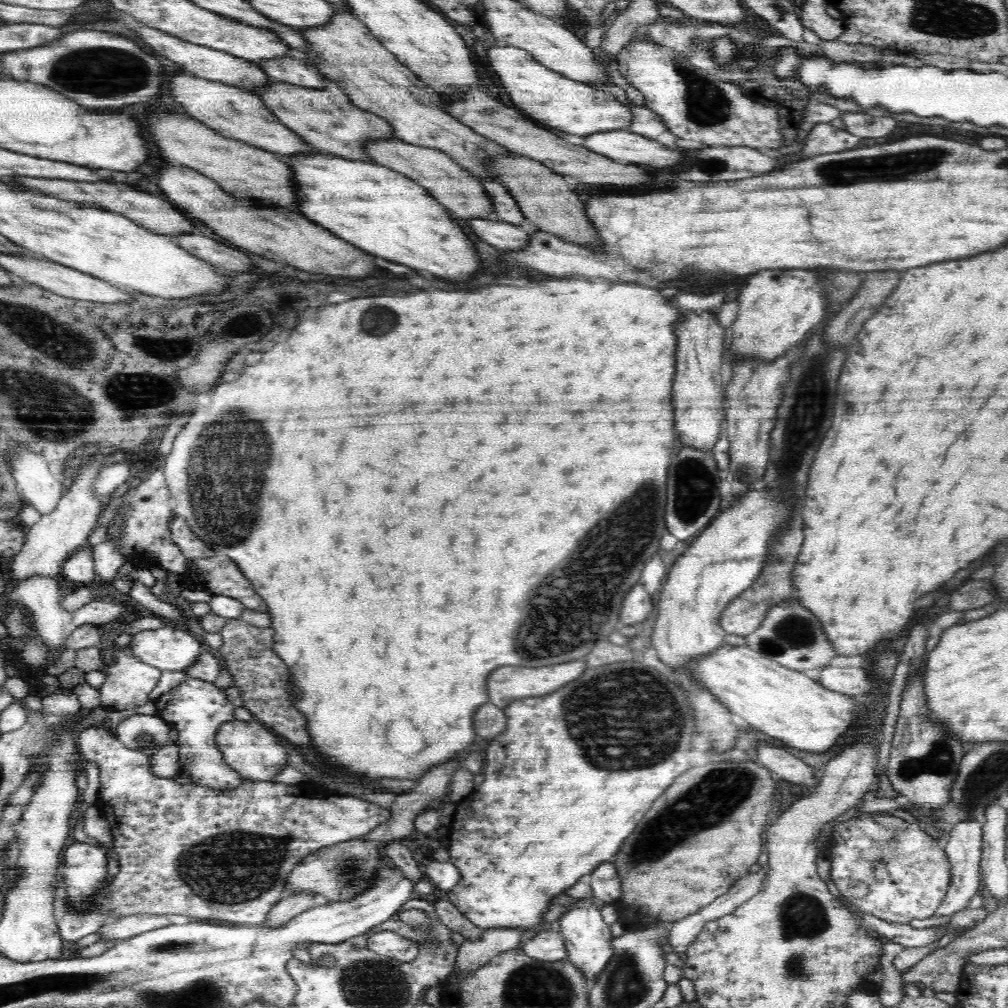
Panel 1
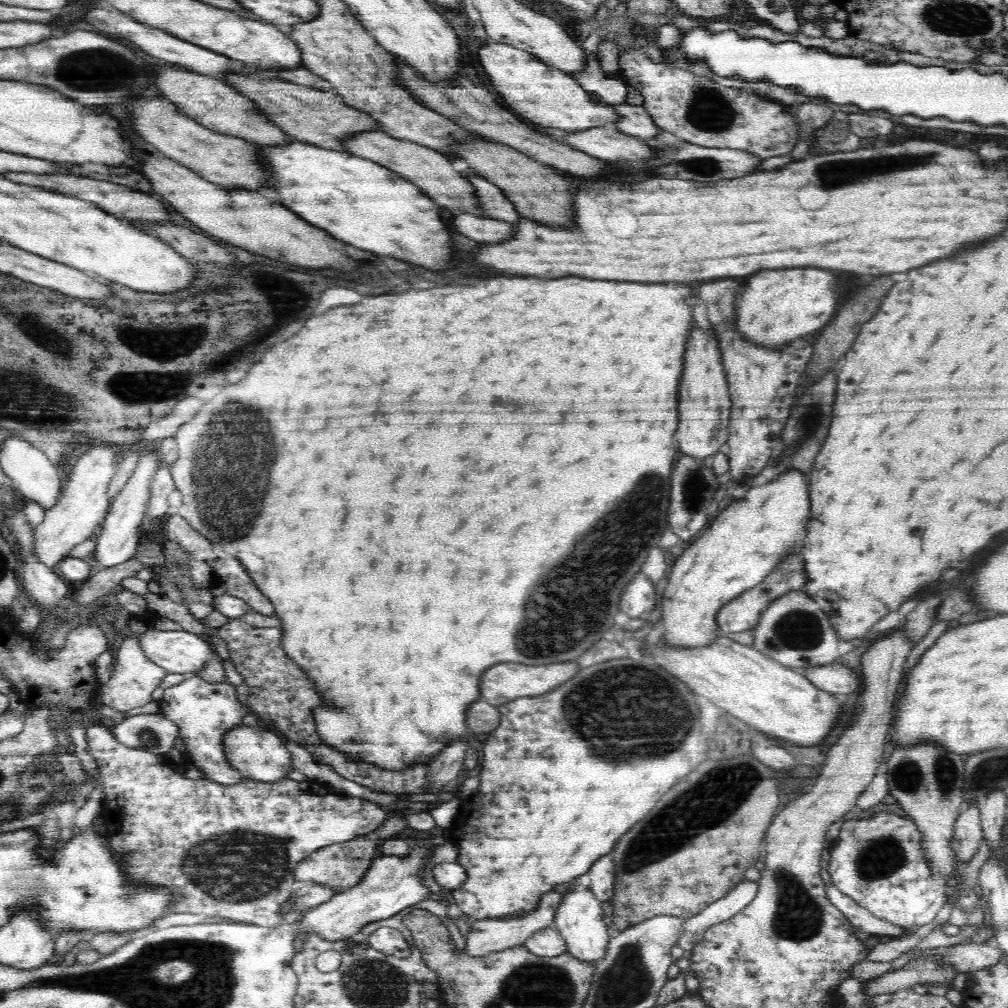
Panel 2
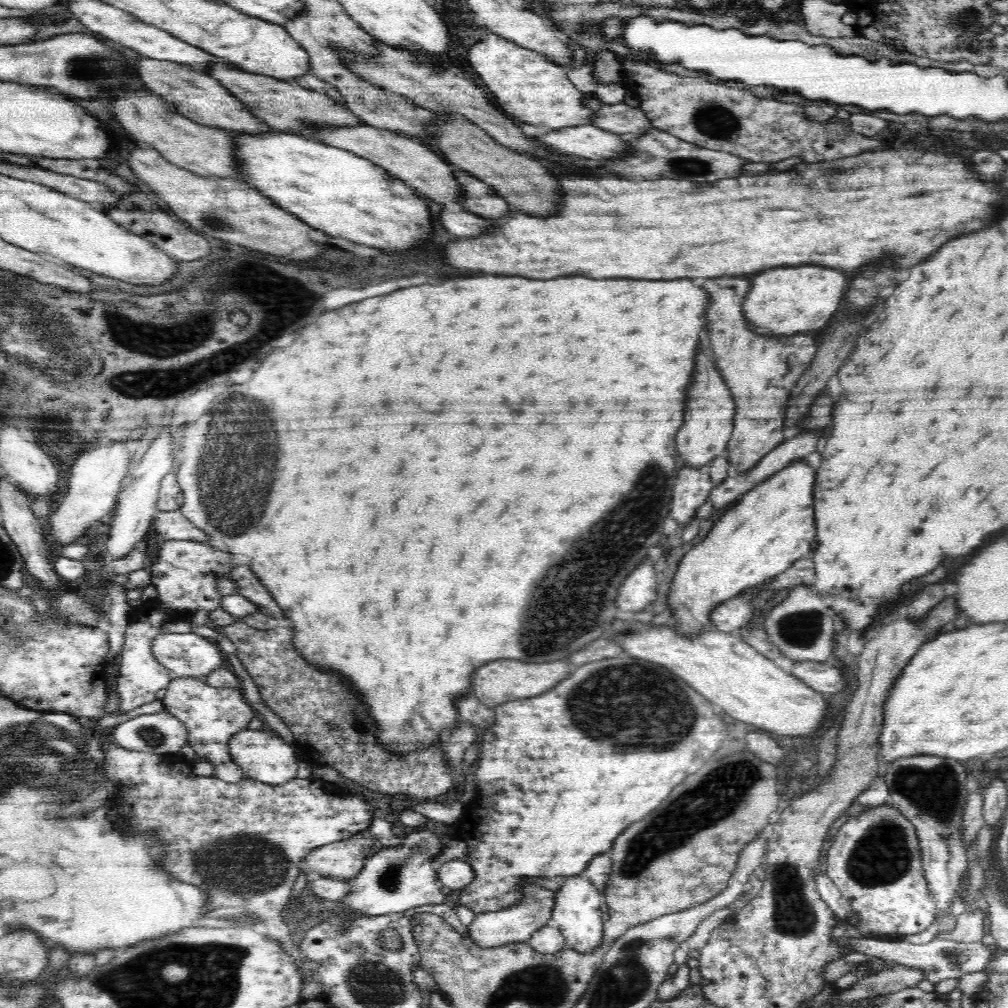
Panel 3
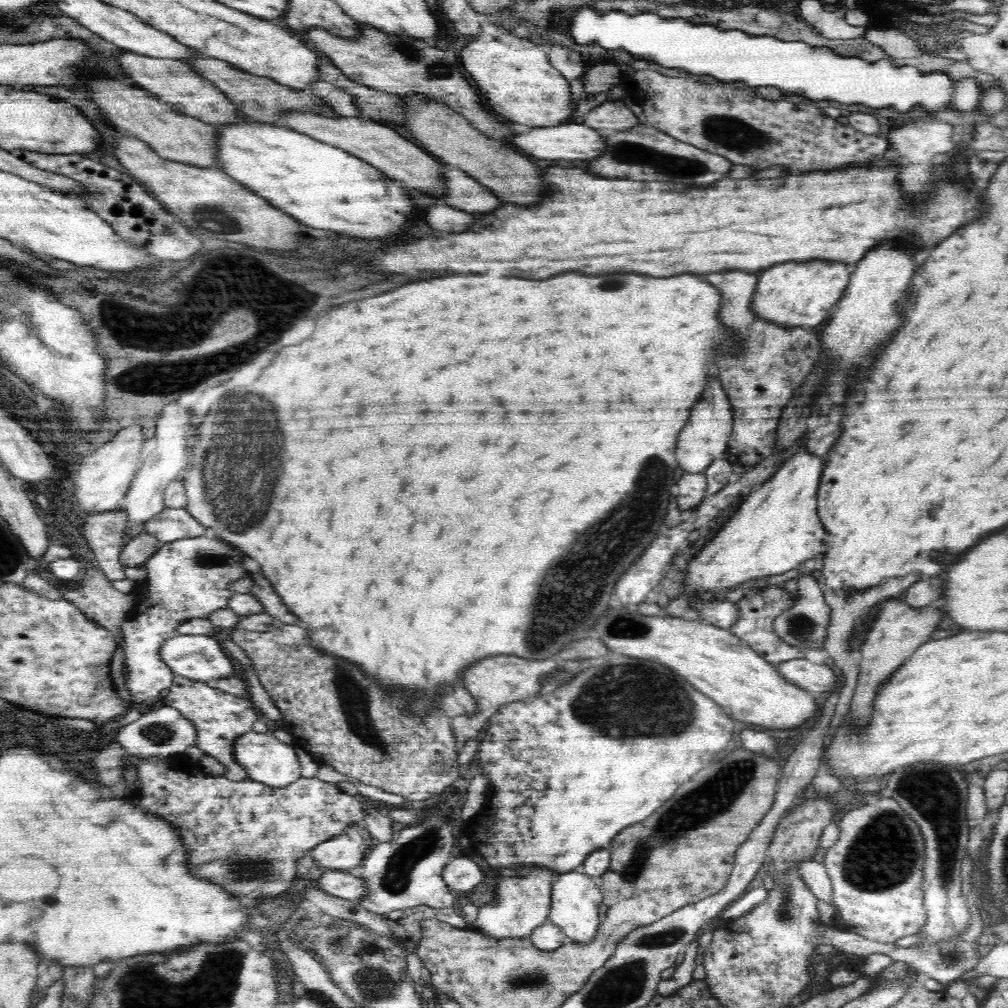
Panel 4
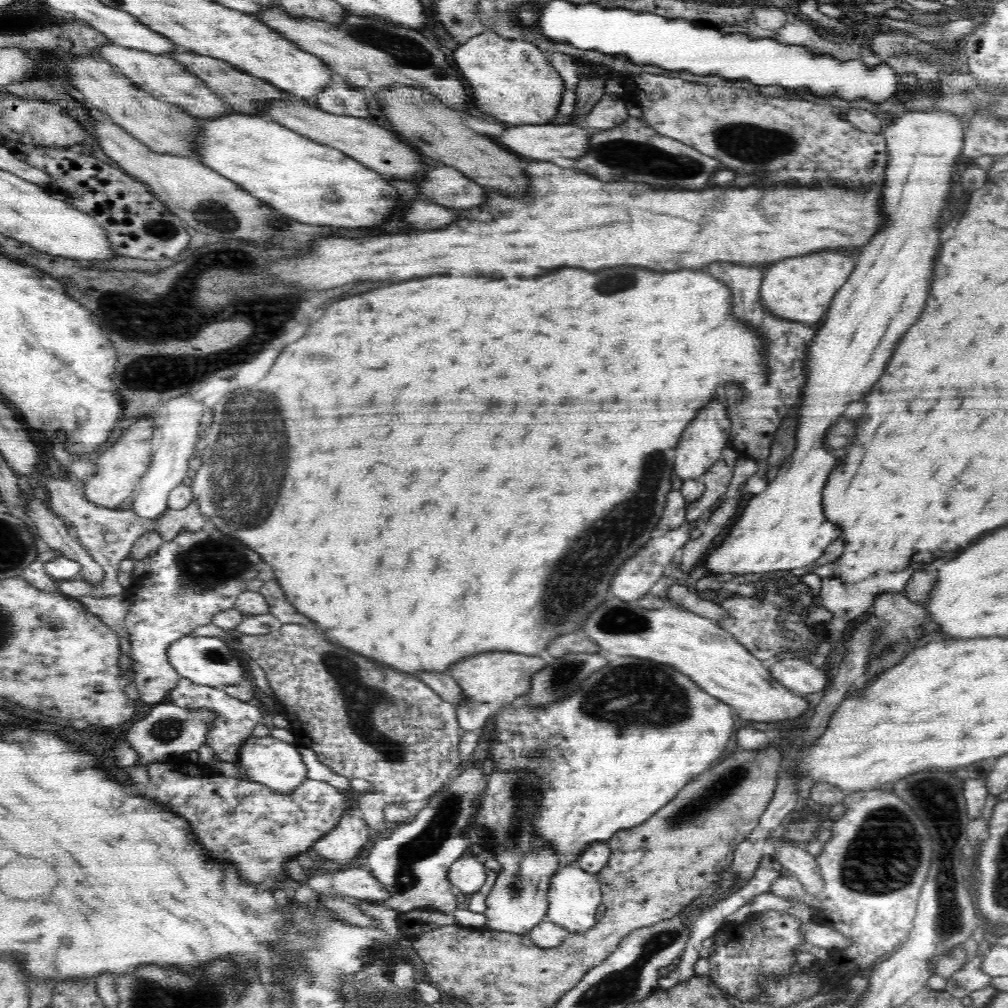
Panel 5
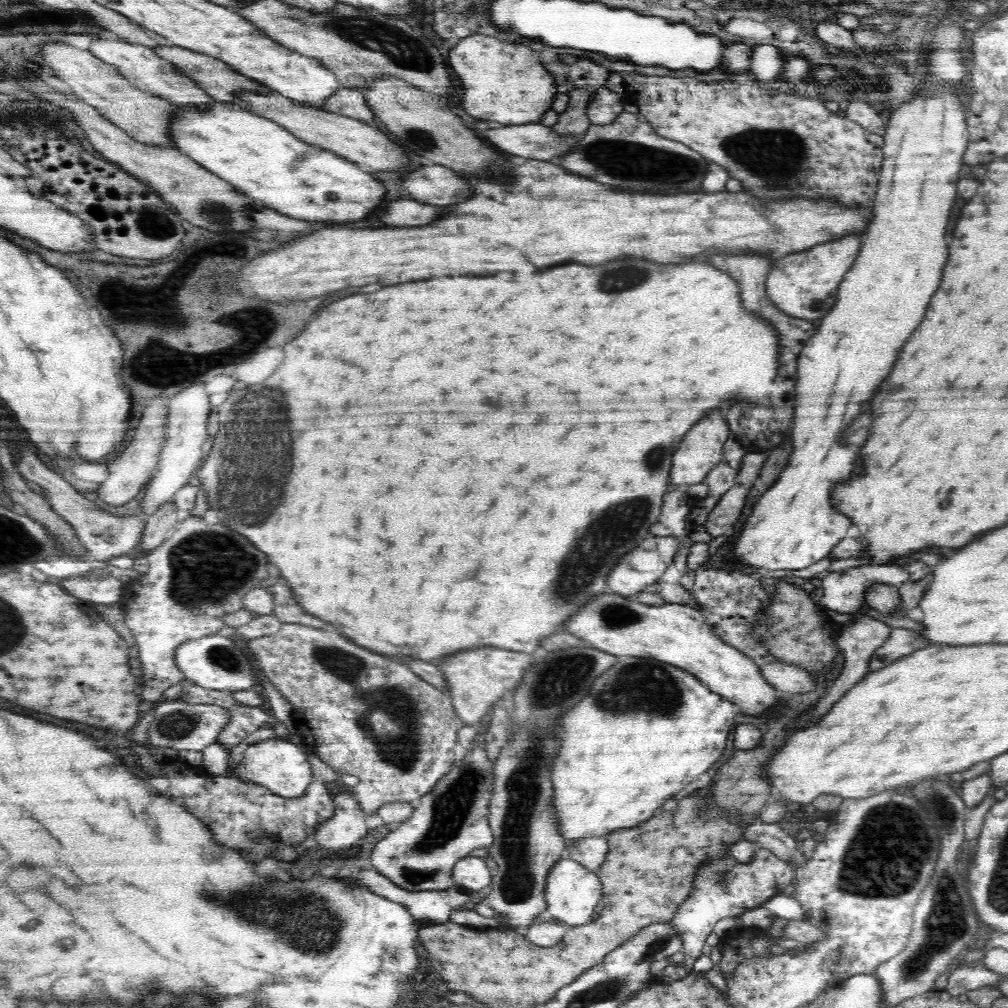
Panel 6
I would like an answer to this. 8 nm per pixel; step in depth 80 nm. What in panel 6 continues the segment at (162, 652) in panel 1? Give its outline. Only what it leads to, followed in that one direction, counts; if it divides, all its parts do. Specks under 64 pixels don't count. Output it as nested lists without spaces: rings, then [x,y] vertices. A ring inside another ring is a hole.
[[[222,635],[204,636],[198,640],[186,640],[176,648],[176,665],[189,682],[194,682],[212,691],[238,692],[256,687],[258,673],[250,664],[250,655],[236,646],[229,637]]]

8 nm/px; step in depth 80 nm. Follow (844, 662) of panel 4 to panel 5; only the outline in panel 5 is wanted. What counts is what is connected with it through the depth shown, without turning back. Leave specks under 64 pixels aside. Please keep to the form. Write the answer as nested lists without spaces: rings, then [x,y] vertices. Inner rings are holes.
[[[906,568],[906,570],[900,570],[900,572],[886,572],[886,570],[880,570],[876,572],[874,576],[870,578],[864,578],[860,582],[842,582],[842,580],[834,579],[834,577],[825,577],[821,582],[821,590],[819,592],[818,599],[820,600],[822,607],[832,612],[833,619],[824,624],[825,639],[822,640],[830,642],[831,644],[842,641],[842,637],[846,632],[846,626],[852,623],[858,616],[862,616],[864,612],[871,610],[872,604],[876,602],[876,598],[883,592],[900,592],[910,578],[912,578],[912,568]]]

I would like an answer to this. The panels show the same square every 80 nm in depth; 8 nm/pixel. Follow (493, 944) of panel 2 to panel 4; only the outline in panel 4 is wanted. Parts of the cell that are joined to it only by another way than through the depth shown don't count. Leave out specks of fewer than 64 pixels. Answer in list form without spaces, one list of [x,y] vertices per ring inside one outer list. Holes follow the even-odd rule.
[[[542,865],[519,868],[520,878],[504,877],[495,888],[495,901],[479,908],[471,928],[496,939],[530,938],[532,931],[547,921],[551,909],[552,876],[555,872]]]

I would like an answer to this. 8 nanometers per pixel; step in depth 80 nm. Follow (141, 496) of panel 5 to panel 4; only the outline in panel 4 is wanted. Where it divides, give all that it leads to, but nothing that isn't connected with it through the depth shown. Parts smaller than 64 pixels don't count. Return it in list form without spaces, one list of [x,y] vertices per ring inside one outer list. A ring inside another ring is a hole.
[[[176,402],[168,404],[164,408],[164,418],[160,420],[158,428],[156,428],[156,450],[142,462],[138,476],[135,477],[135,482],[130,485],[128,493],[122,500],[121,509],[128,513],[127,536],[124,538],[124,546],[130,539],[134,539],[140,534],[144,534],[144,524],[146,519],[157,515],[161,510],[166,508],[164,505],[165,491],[168,484],[175,479],[180,479],[181,474],[186,469],[186,460],[180,460],[180,456],[184,456],[184,450],[188,448],[188,438],[192,430],[192,414],[186,408],[180,408]],[[148,470],[148,472],[144,472]]]

